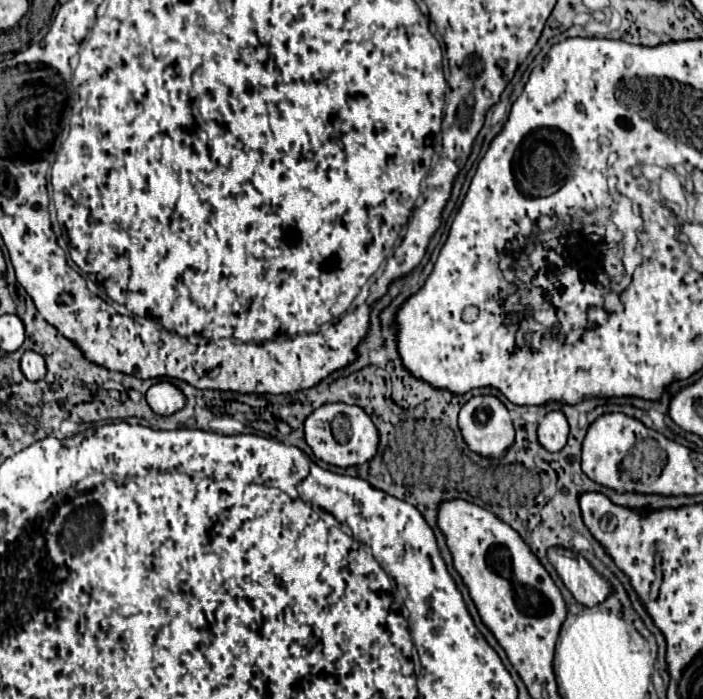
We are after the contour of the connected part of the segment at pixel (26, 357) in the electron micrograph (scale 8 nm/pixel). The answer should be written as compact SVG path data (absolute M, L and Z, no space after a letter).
M27 350L21 358L21 370L23 370L27 380L41 380L47 374L45 358L33 350Z

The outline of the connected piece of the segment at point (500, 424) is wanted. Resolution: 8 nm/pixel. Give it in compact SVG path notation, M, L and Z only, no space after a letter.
M495 396L471 398L459 412L459 430L461 430L463 442L469 446L469 450L481 454L483 458L493 458L493 460L503 458L515 440L515 430L513 430L509 412Z

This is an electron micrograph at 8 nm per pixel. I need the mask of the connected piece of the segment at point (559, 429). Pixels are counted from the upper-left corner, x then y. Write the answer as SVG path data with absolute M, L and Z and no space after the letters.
M549 412L539 424L539 444L549 452L559 452L567 444L569 424L563 412Z

